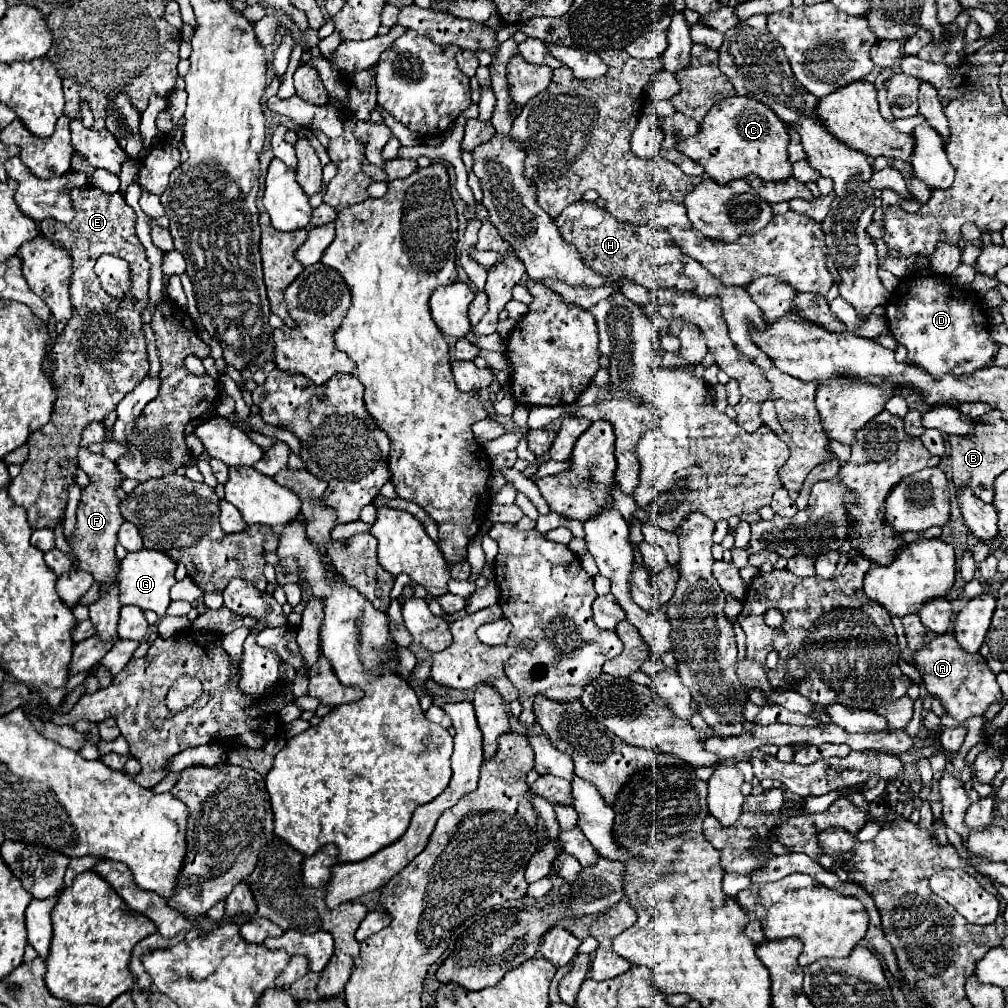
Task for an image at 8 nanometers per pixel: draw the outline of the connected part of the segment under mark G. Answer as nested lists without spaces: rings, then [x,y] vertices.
[[[146,548],[138,552],[128,552],[126,558],[120,562],[120,570],[118,570],[120,602],[134,604],[142,610],[152,610],[158,616],[164,616],[170,604],[170,588],[176,584],[174,572],[176,572],[176,564],[164,552],[146,550]]]

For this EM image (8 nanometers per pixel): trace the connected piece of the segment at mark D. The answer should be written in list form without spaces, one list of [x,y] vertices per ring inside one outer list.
[[[932,276],[902,280],[886,304],[886,320],[890,334],[908,350],[908,360],[922,366],[932,378],[942,378],[944,374],[968,376],[980,368],[986,368],[998,352],[998,346],[990,336],[990,318],[982,310],[980,298],[976,294],[970,294],[970,290],[956,288],[956,284],[952,284],[948,278],[946,282]]]

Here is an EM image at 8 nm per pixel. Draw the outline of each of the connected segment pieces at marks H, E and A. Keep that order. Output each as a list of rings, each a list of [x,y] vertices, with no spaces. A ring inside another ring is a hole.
[[[584,200],[568,206],[554,224],[560,230],[560,236],[572,244],[584,264],[606,278],[606,284],[600,288],[586,288],[586,286],[570,286],[562,280],[544,278],[542,284],[546,284],[552,292],[556,292],[562,302],[580,306],[582,310],[592,308],[600,300],[606,300],[614,292],[620,290],[622,280],[630,280],[634,284],[640,284],[648,290],[650,296],[654,296],[658,290],[678,290],[678,292],[694,292],[696,284],[682,272],[682,256],[684,252],[680,246],[672,240],[672,236],[664,228],[654,228],[650,224],[636,226],[636,224],[624,224],[618,222],[612,214],[604,212],[596,204],[588,204]]]
[[[92,184],[72,188],[70,198],[76,212],[70,224],[56,220],[40,222],[40,232],[50,242],[60,244],[72,258],[70,296],[74,314],[66,330],[54,340],[44,364],[46,374],[50,372],[50,364],[54,364],[50,382],[56,386],[58,396],[48,424],[32,432],[28,440],[30,454],[22,464],[22,472],[8,486],[10,498],[26,510],[32,528],[54,528],[60,522],[68,502],[66,488],[76,480],[76,454],[82,430],[114,410],[124,394],[136,388],[148,374],[142,312],[148,306],[150,262],[134,230],[136,214],[120,192],[106,194]],[[102,254],[114,254],[130,262],[130,290],[124,298],[108,296],[96,280],[94,264]]]
[[[952,634],[936,636],[930,644],[912,652],[910,664],[916,666],[916,670],[922,674],[928,694],[938,698],[946,712],[958,722],[974,716],[984,716],[990,704],[1002,700],[1002,690],[996,682],[996,674],[988,668],[988,664],[984,664],[984,658],[980,654],[964,652]]]

